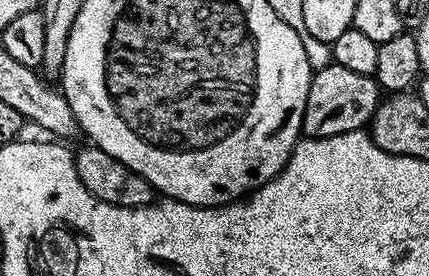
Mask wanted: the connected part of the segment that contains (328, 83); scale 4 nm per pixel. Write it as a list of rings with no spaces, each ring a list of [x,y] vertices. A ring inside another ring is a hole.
[[[334,64],[314,71],[309,84],[309,96],[305,100],[302,133],[309,138],[328,138],[345,132],[363,130],[375,115],[381,101],[381,87],[370,74],[353,72],[350,68],[341,68]]]

